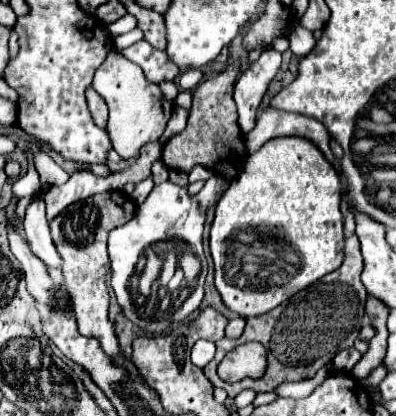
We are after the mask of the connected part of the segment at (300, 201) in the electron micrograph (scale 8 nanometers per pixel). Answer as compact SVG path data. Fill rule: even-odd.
M277 137L267 141L259 151L251 153L245 163L241 173L237 175L235 181L231 181L229 189L223 193L223 197L217 203L215 209L215 219L211 225L211 257L215 263L215 287L221 293L225 305L239 313L241 317L251 317L251 315L263 315L271 309L275 309L279 303L287 301L291 295L295 295L297 291L309 287L313 281L321 279L323 275L335 271L341 261L343 261L343 215L339 211L339 201L341 201L341 177L337 173L337 169L325 159L325 155L319 151L319 147L315 147L315 143L303 139L303 137Z

